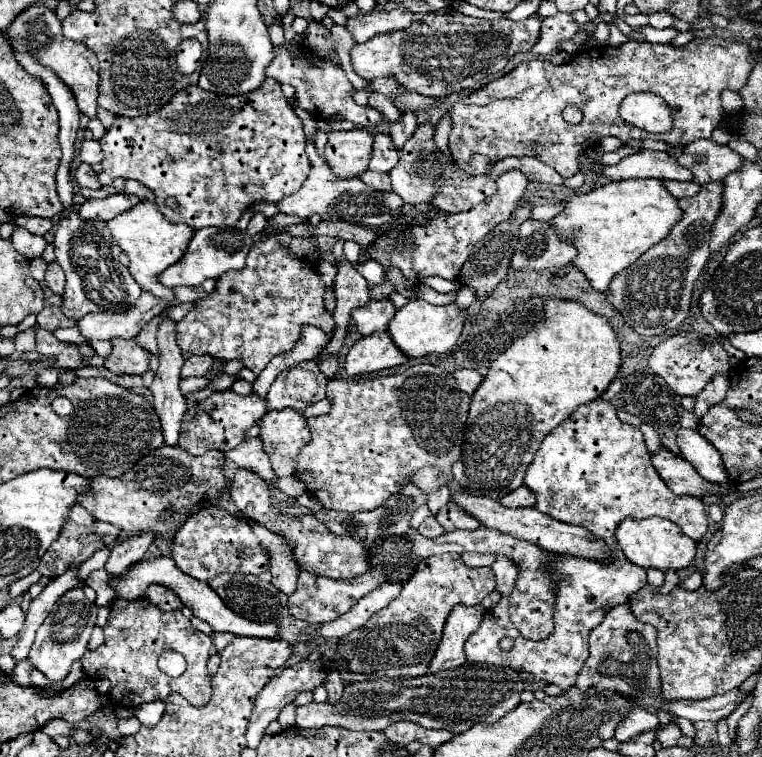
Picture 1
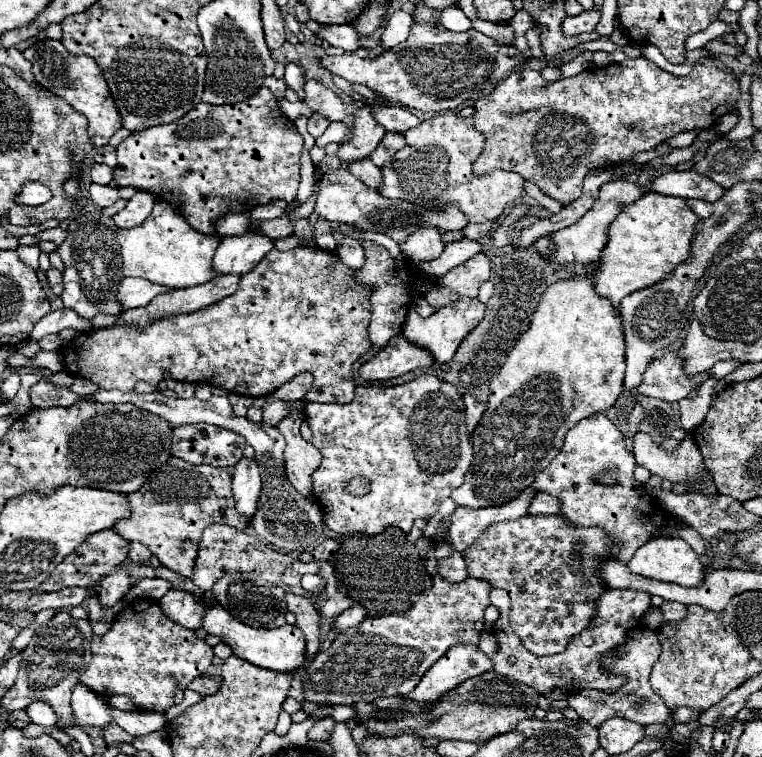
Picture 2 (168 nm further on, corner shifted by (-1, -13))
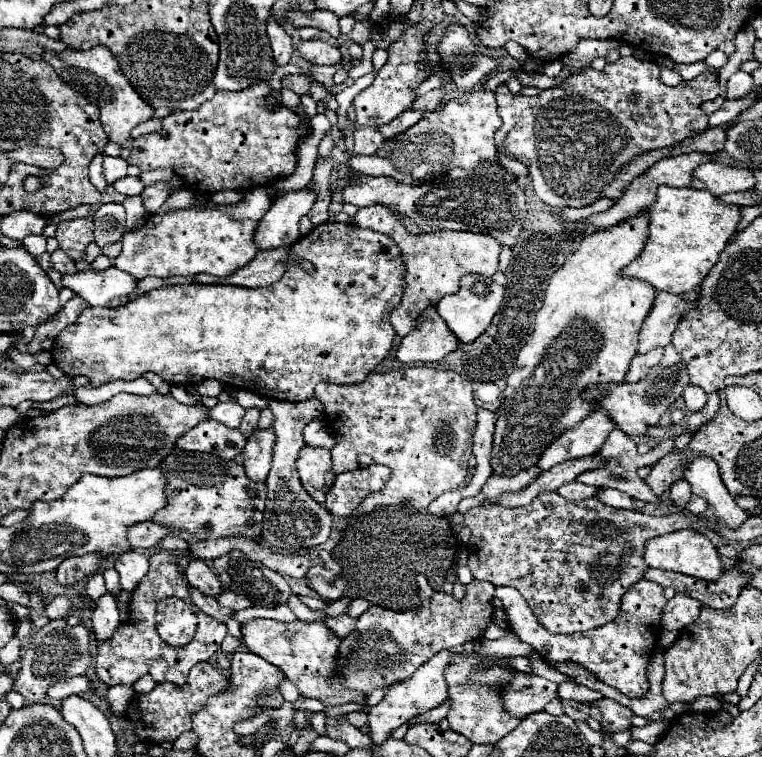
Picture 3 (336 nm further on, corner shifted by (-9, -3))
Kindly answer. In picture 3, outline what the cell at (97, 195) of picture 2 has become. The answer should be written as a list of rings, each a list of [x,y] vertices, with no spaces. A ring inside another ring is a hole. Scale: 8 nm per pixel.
[[[124,177],[124,179],[120,179],[120,181],[114,183],[114,189],[118,193],[122,193],[122,195],[132,197],[132,195],[140,195],[142,193],[144,183],[142,183],[140,177]]]

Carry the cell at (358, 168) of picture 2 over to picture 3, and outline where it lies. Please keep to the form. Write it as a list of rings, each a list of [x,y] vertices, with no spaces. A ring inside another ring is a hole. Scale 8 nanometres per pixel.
[[[354,129],[354,139],[356,139],[354,147],[356,155],[374,155],[384,141],[378,129]]]

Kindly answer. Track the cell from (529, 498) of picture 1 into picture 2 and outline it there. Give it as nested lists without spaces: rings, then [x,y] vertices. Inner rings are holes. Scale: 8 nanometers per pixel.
[[[536,493],[532,497],[532,501],[530,501],[528,513],[530,515],[540,515],[540,513],[542,515],[554,515],[554,513],[558,513],[558,507],[560,507],[560,503],[552,495],[548,495],[548,493]]]

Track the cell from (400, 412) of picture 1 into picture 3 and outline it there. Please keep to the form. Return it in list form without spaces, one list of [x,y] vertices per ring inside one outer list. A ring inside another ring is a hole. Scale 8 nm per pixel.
[[[410,367],[410,369],[396,369],[396,371],[390,371],[390,373],[368,373],[368,377],[360,383],[360,385],[330,385],[330,383],[318,383],[316,385],[316,397],[324,403],[324,421],[326,421],[326,427],[334,433],[336,437],[336,445],[332,449],[332,469],[334,473],[346,473],[346,471],[352,471],[358,467],[358,461],[356,457],[360,453],[366,453],[370,455],[376,463],[380,465],[386,465],[390,467],[392,471],[392,477],[390,481],[378,491],[378,493],[372,493],[370,497],[366,497],[362,501],[362,507],[360,507],[360,513],[378,513],[382,507],[396,507],[396,509],[404,509],[404,511],[420,511],[420,509],[426,509],[430,505],[430,501],[434,501],[438,495],[442,495],[446,489],[456,489],[462,485],[462,481],[466,479],[466,473],[468,473],[468,459],[472,457],[472,433],[476,429],[476,403],[474,403],[474,397],[472,397],[472,385],[460,377],[458,373],[454,371],[436,371],[436,369],[430,369],[430,367]]]

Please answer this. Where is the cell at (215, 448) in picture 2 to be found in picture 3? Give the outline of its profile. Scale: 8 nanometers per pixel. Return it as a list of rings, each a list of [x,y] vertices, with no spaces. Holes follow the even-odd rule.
[[[214,419],[202,421],[176,441],[176,447],[182,451],[202,451],[224,459],[234,459],[244,445],[246,437],[238,429],[228,429]]]

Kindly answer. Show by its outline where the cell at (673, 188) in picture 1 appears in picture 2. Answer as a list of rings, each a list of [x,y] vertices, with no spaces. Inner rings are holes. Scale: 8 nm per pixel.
[[[688,199],[688,207],[700,217],[710,217],[714,213],[714,205],[712,203],[704,203],[704,201],[698,201],[698,199]]]

